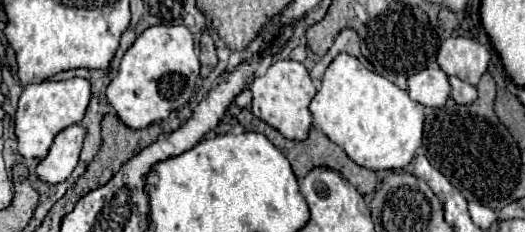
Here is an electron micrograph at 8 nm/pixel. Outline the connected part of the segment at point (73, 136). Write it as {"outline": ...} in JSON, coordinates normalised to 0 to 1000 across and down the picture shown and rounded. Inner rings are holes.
{"outline":[[[133,539],[114,565],[91,651],[91,668],[72,703],[72,763],[88,789],[118,789],[126,780],[149,711],[149,668],[156,651],[156,616],[164,591],[164,556],[156,539]]]}

